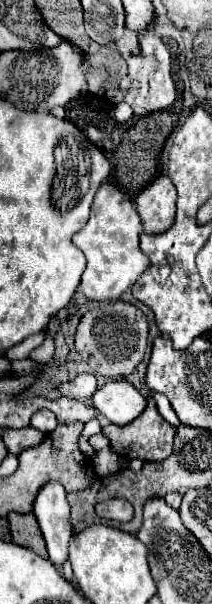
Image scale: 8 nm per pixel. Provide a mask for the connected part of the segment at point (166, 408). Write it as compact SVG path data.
M154 393L152 397L154 397L156 403L158 403L158 411L160 411L160 415L162 415L168 423L172 423L174 427L180 427L180 419L176 417L176 413L174 413L170 401L168 401L164 395L160 395L160 393Z

